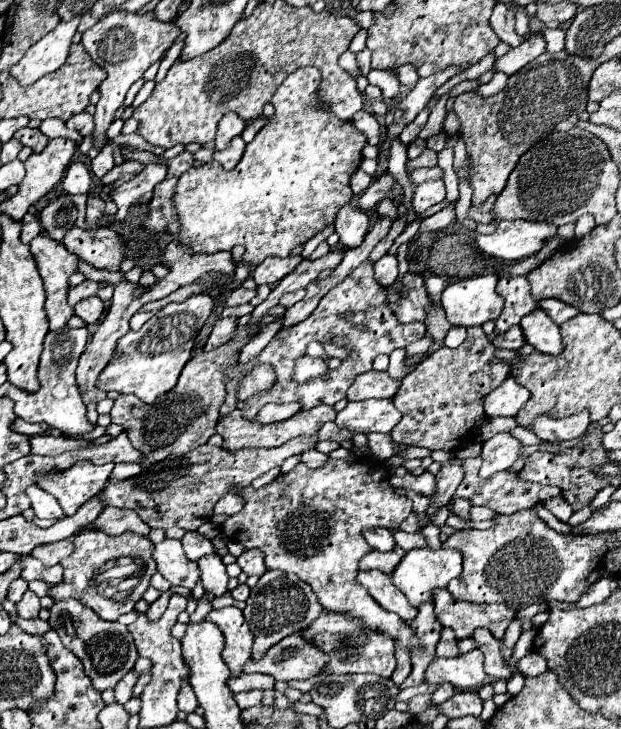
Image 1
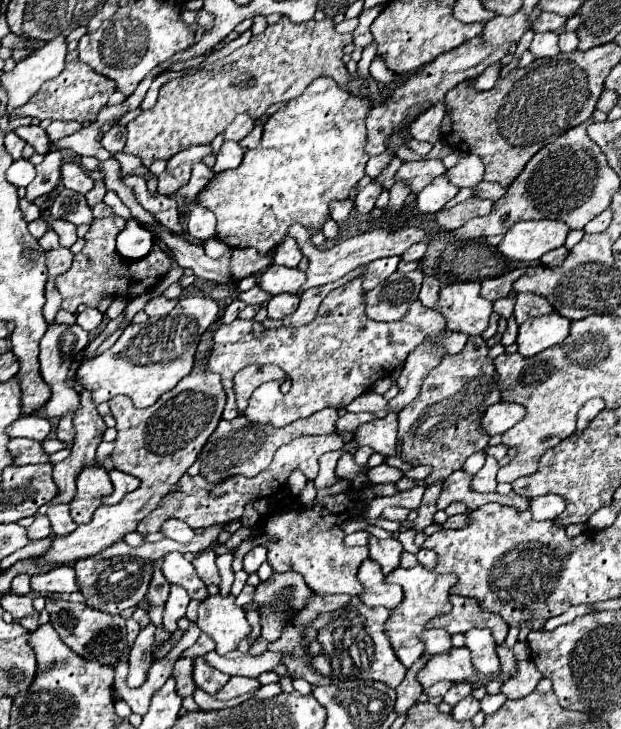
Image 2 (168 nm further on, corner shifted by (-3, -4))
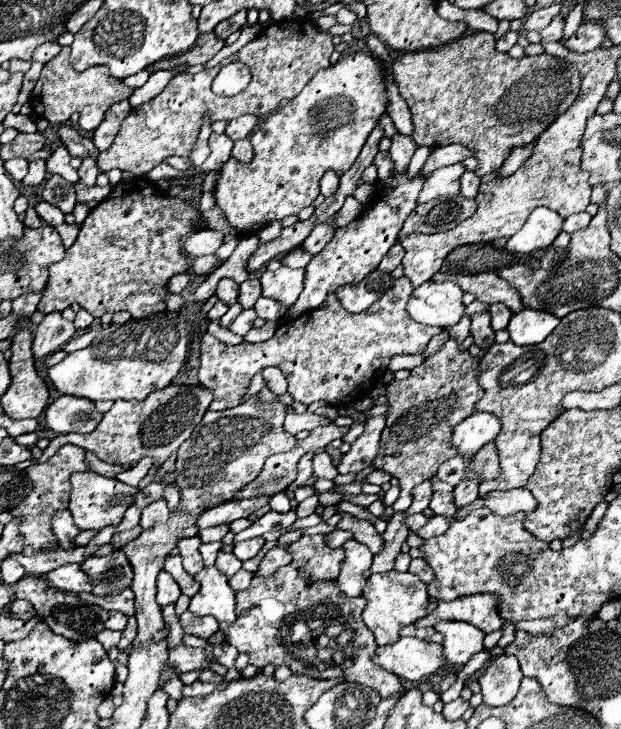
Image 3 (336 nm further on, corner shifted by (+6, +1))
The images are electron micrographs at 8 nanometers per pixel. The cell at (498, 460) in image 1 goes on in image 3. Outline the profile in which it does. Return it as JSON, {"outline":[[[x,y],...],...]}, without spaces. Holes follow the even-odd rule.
{"outline":[[[471,480],[471,482],[459,482],[455,486],[455,506],[457,508],[465,508],[471,502],[475,502],[479,498],[479,480]]]}

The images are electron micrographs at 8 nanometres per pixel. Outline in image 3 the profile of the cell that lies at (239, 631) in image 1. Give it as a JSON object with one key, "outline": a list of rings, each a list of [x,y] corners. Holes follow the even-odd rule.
{"outline":[[[215,566],[203,568],[199,574],[201,588],[191,598],[189,610],[193,614],[211,614],[217,622],[235,620],[235,592],[227,582],[227,576]]]}

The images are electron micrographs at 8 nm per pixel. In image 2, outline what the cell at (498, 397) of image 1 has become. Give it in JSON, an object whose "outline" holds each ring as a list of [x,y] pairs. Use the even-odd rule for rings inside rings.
{"outline":[[[500,401],[500,403],[490,405],[490,409],[486,409],[486,413],[482,417],[482,427],[486,429],[488,435],[504,433],[510,427],[514,427],[518,421],[522,421],[524,413],[526,413],[526,409],[520,403]]]}

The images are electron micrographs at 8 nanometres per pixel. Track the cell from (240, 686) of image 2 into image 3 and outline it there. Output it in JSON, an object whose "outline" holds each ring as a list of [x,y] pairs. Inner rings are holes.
{"outline":[[[197,680],[197,682],[193,682],[191,686],[183,686],[181,694],[183,694],[183,696],[207,696],[207,694],[213,692],[213,690],[215,690],[215,684],[207,684],[207,682]]]}

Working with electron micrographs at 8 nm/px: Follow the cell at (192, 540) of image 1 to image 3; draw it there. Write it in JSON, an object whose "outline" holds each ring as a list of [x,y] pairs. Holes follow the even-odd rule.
{"outline":[[[165,498],[149,504],[143,512],[141,512],[141,526],[143,528],[151,528],[155,522],[159,520],[169,520],[169,508],[167,508],[167,502]]]}

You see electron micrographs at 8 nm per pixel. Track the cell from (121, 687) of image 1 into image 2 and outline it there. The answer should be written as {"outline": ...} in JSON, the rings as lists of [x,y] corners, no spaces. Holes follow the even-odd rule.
{"outline":[[[146,625],[140,629],[132,649],[130,649],[130,671],[126,677],[128,687],[140,687],[146,681],[148,669],[152,665],[152,645],[156,643],[156,625]]]}

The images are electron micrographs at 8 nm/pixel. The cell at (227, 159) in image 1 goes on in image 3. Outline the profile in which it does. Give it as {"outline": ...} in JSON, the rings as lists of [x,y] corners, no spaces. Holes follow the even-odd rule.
{"outline":[[[211,134],[209,138],[209,146],[211,146],[211,154],[205,160],[205,164],[199,166],[201,172],[211,172],[211,170],[219,170],[229,158],[231,158],[231,148],[233,148],[233,140],[227,134]]]}

